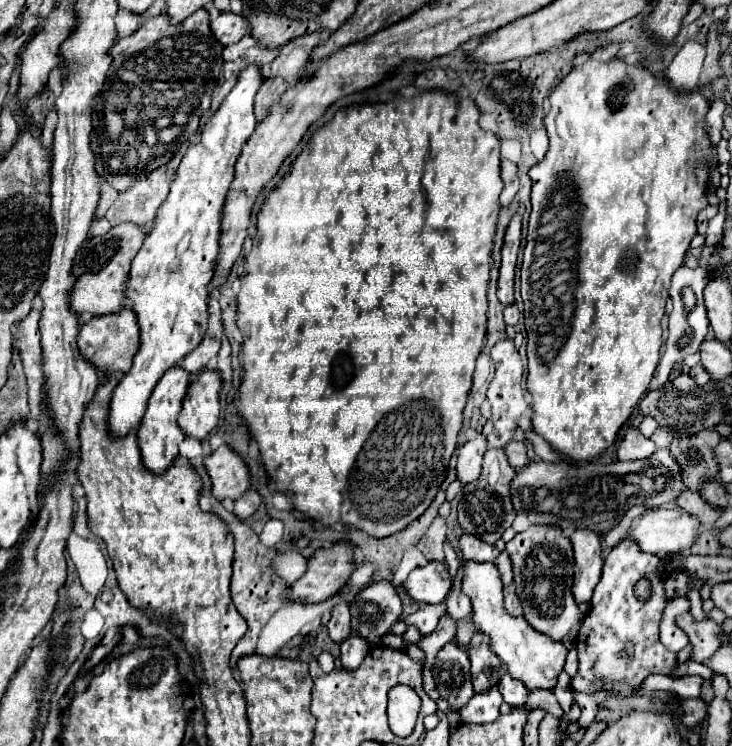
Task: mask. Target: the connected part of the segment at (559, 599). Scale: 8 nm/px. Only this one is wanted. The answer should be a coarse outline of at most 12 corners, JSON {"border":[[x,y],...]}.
{"border":[[555,526],[507,542],[523,618],[577,636],[573,548]]}

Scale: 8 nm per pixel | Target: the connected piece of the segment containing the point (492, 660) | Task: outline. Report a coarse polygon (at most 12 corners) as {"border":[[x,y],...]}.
{"border":[[485,634],[469,642],[475,694],[501,680],[501,662],[491,654]]}

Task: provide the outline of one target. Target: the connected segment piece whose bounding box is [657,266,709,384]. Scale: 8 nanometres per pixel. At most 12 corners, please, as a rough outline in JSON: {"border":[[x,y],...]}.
{"border":[[681,266],[671,280],[669,336],[657,366],[699,350],[709,330],[703,288],[709,272]]}

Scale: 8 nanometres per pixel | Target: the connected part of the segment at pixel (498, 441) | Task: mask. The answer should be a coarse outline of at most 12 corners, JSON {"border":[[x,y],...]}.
{"border":[[513,340],[491,348],[491,448],[511,442],[527,408]]}

